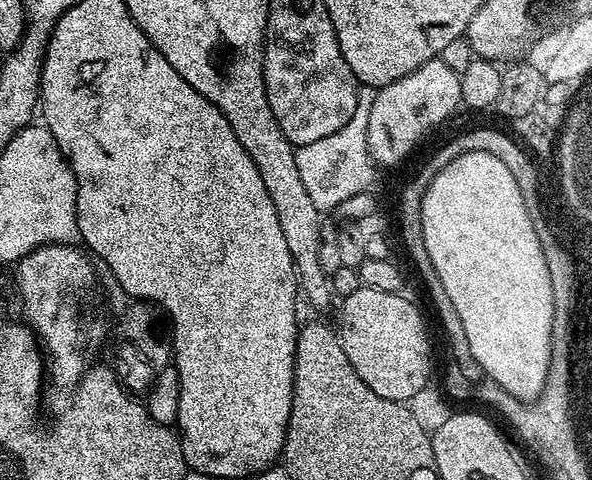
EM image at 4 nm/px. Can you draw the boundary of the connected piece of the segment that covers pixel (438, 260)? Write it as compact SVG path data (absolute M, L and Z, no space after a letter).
M466 153L453 159L453 163L449 163L436 177L431 178L431 185L423 196L423 238L425 251L429 251L429 259L445 287L445 295L453 303L461 319L461 327L465 327L465 339L469 339L469 351L473 351L473 359L477 359L480 370L486 376L488 373L500 385L499 389L504 394L514 400L531 403L541 392L550 365L552 325L555 319L554 289L551 286L550 273L547 270L546 257L538 233L534 230L533 219L527 210L517 179L513 179L505 163L501 163L501 159L488 153Z

